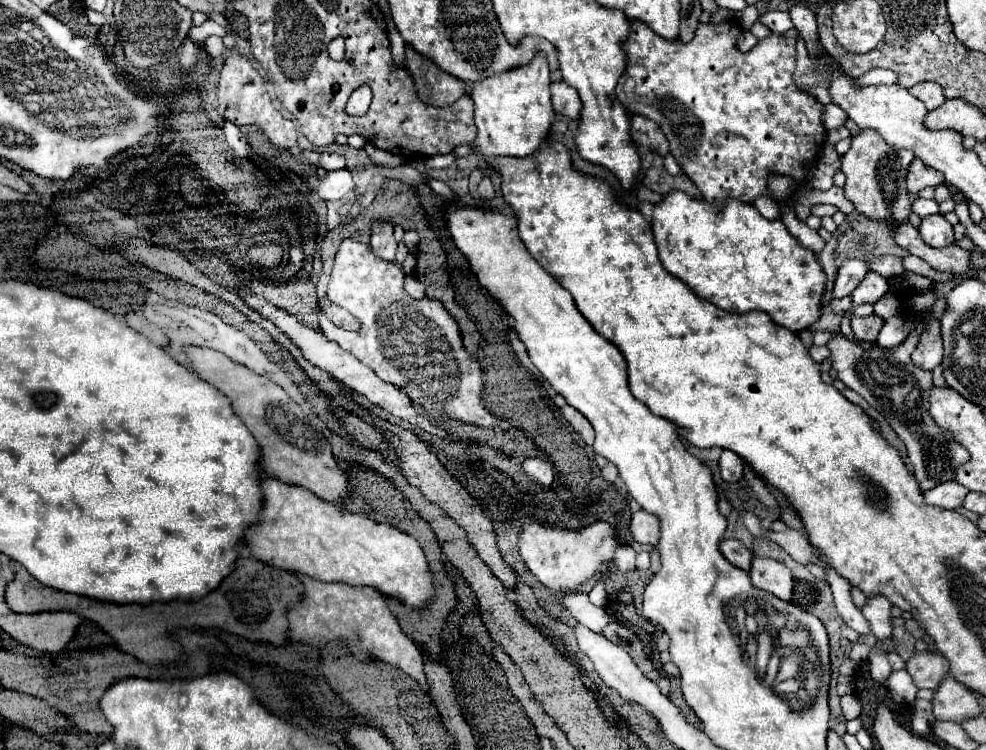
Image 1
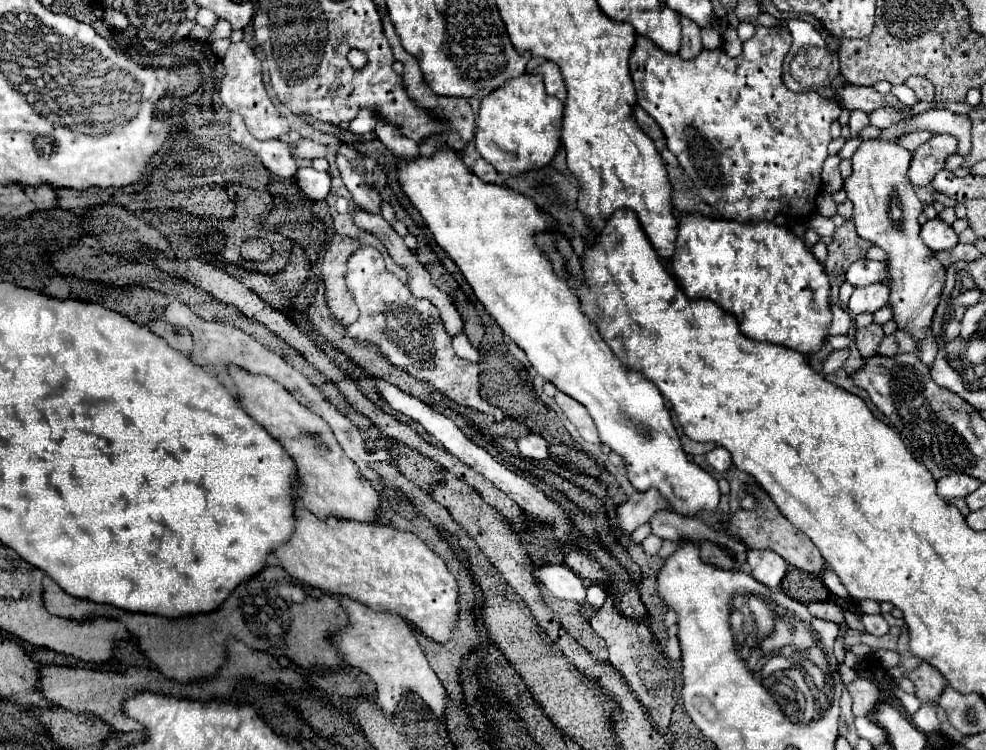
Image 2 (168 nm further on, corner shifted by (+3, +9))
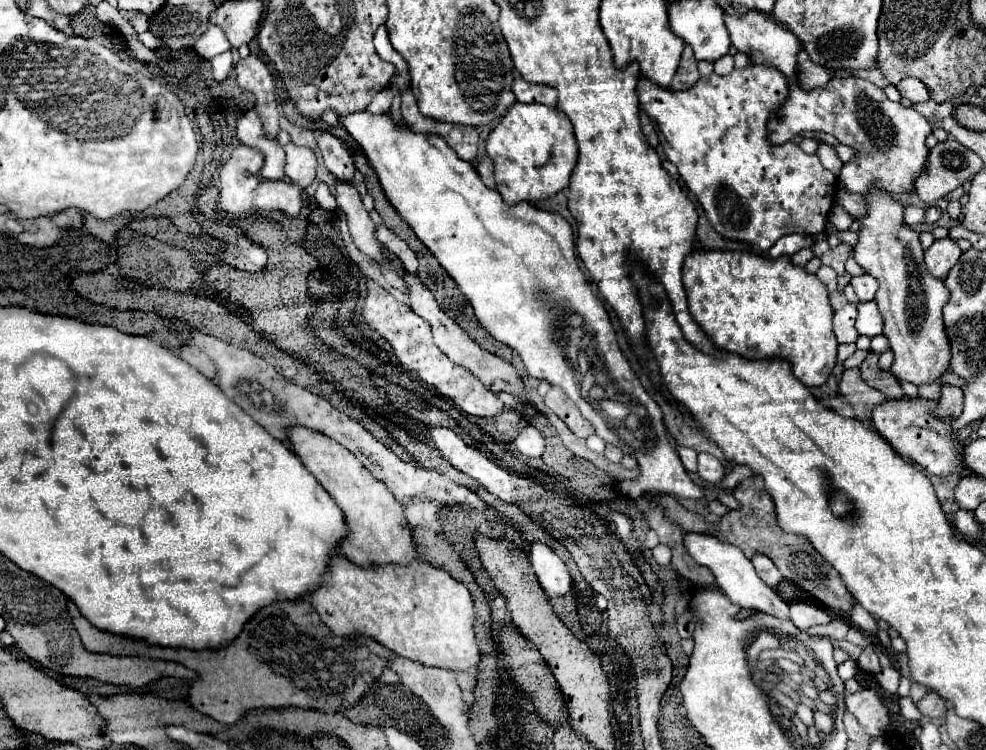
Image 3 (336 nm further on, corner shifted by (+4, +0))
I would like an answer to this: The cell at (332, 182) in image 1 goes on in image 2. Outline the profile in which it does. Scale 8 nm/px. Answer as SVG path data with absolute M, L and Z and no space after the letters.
M312 167L306 169L298 169L296 173L298 185L300 189L310 197L310 199L326 199L326 195L330 193L330 175L328 173L320 173Z

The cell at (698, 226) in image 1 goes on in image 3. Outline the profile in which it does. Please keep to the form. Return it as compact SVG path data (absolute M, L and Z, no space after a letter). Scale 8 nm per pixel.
M693 250L683 264L683 286L689 298L693 320L705 330L709 340L725 350L747 358L779 356L791 362L793 374L805 386L821 386L837 362L837 340L833 334L827 286L803 266L791 262L791 256L767 258L749 252L731 250Z

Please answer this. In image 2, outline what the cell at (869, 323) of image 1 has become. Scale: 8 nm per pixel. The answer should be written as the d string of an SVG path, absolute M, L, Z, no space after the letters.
M872 323L870 327L866 327L866 329L858 329L858 331L856 331L856 335L854 335L854 343L856 343L858 351L862 353L862 357L864 357L864 359L870 359L870 357L878 355L876 349L878 349L882 337L884 337L882 327L876 325L876 323Z

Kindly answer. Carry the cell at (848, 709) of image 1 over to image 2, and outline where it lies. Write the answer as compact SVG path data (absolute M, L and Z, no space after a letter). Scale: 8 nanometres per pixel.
M858 677L852 683L848 683L846 689L850 691L850 695L854 699L852 711L854 711L856 717L868 717L874 711L874 705L878 705L880 691L872 681L868 681L864 677Z

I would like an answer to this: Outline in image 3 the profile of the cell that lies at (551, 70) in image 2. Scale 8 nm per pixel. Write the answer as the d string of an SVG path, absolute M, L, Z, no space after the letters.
M523 78L513 82L513 92L521 102L539 102L545 106L557 106L557 90L547 84L531 84Z

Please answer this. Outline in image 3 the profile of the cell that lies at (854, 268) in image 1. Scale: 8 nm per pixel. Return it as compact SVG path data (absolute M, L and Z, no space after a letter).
M869 274L851 278L851 286L855 290L855 294L859 296L859 300L873 300L875 292L877 292L877 280L873 280Z

